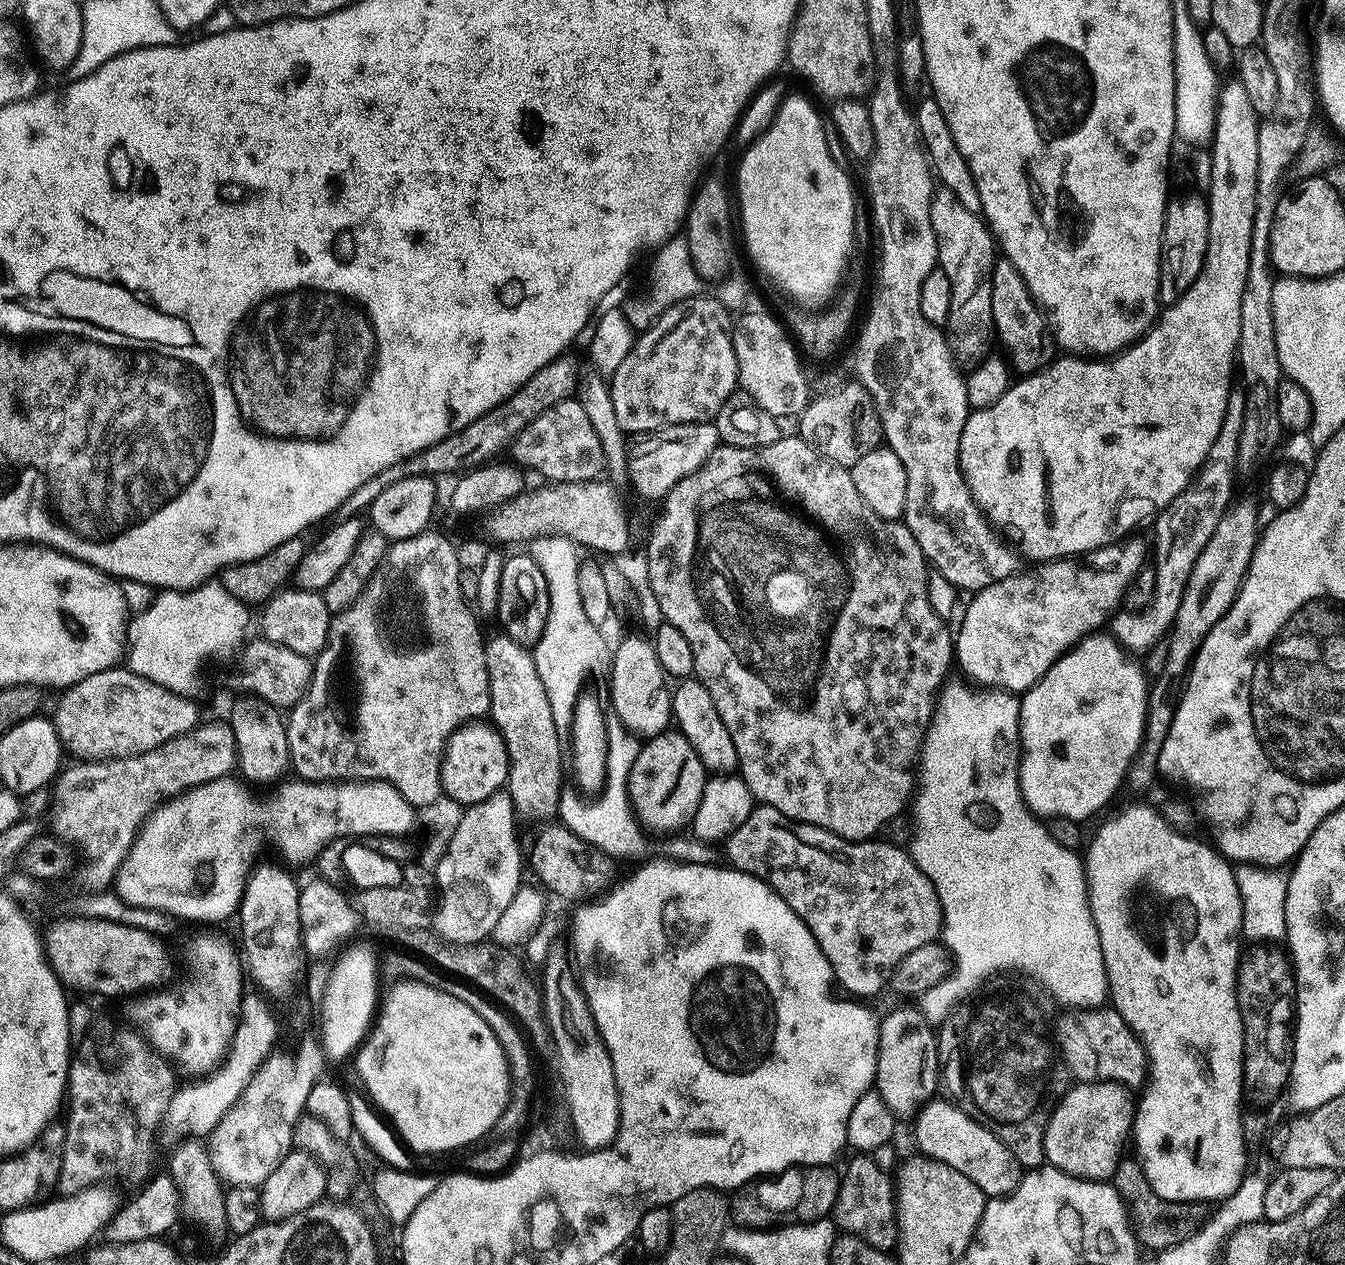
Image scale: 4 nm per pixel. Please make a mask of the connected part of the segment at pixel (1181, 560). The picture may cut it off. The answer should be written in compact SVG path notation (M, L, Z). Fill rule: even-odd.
M1236 416L1226 417L1222 430L1218 430L1218 438L1214 438L1214 446L1210 446L1210 454L1203 468L1196 473L1188 489L1155 517L1156 577L1152 580L1152 601L1141 612L1117 611L1110 621L1111 635L1129 653L1147 654L1155 644L1161 643L1171 633L1194 564L1198 562L1202 550L1206 550L1206 542L1210 542L1214 530L1218 530L1222 514L1234 499L1232 491L1236 488L1236 459L1241 430L1242 420L1236 420Z

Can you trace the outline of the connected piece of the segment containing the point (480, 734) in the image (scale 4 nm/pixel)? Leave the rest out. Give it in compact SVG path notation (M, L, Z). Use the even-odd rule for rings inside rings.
M469 722L448 739L444 760L440 763L440 786L445 797L457 800L460 806L477 804L501 791L508 782L508 751L495 727L488 722Z

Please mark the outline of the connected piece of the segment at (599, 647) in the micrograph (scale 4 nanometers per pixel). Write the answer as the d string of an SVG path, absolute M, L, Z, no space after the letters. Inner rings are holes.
M538 536L527 545L526 552L534 558L534 562L538 562L538 570L542 570L550 594L546 626L542 630L540 641L531 649L531 654L536 659L538 678L542 678L542 686L546 686L546 698L550 698L550 714L554 714L554 726L557 730L568 730L571 729L576 706L581 699L580 687L588 676L588 668L584 664L596 664L599 660L607 661L610 656L610 644L608 648L603 634L600 633L603 631L597 624L590 622L590 618L586 618L586 613L582 611L582 598L578 595L578 570L582 557L579 556L581 553L577 545L564 536Z

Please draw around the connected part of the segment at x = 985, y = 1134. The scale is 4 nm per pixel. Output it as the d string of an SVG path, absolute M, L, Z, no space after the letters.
M933 1098L918 1112L916 1120L916 1144L921 1153L929 1160L937 1160L954 1170L958 1174L966 1174L978 1190L984 1192L985 1197L1008 1196L1020 1181L1022 1169L1020 1164L1010 1154L1010 1150L988 1128L983 1128L977 1120L970 1118L961 1108L947 1099Z

